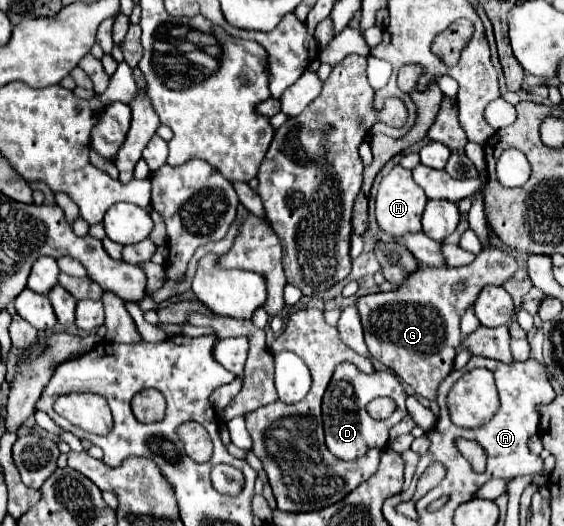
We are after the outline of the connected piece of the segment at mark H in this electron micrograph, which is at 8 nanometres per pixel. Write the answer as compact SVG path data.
M395 166L379 184L379 194L377 194L377 202L375 202L377 222L393 238L401 238L407 232L421 232L421 214L423 214L425 204L427 204L427 196L415 184L411 170L407 170L403 166Z

